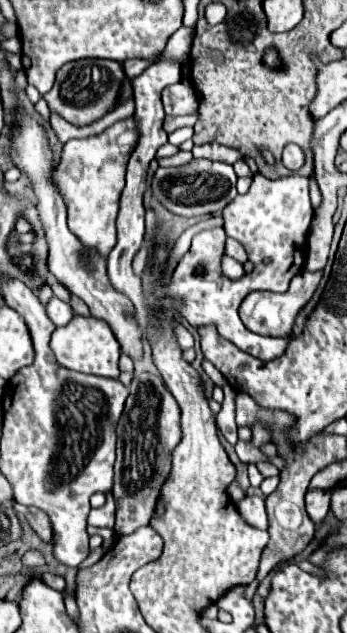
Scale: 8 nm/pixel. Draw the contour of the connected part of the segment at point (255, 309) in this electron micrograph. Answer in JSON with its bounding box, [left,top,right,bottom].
[240,270,322,338]

